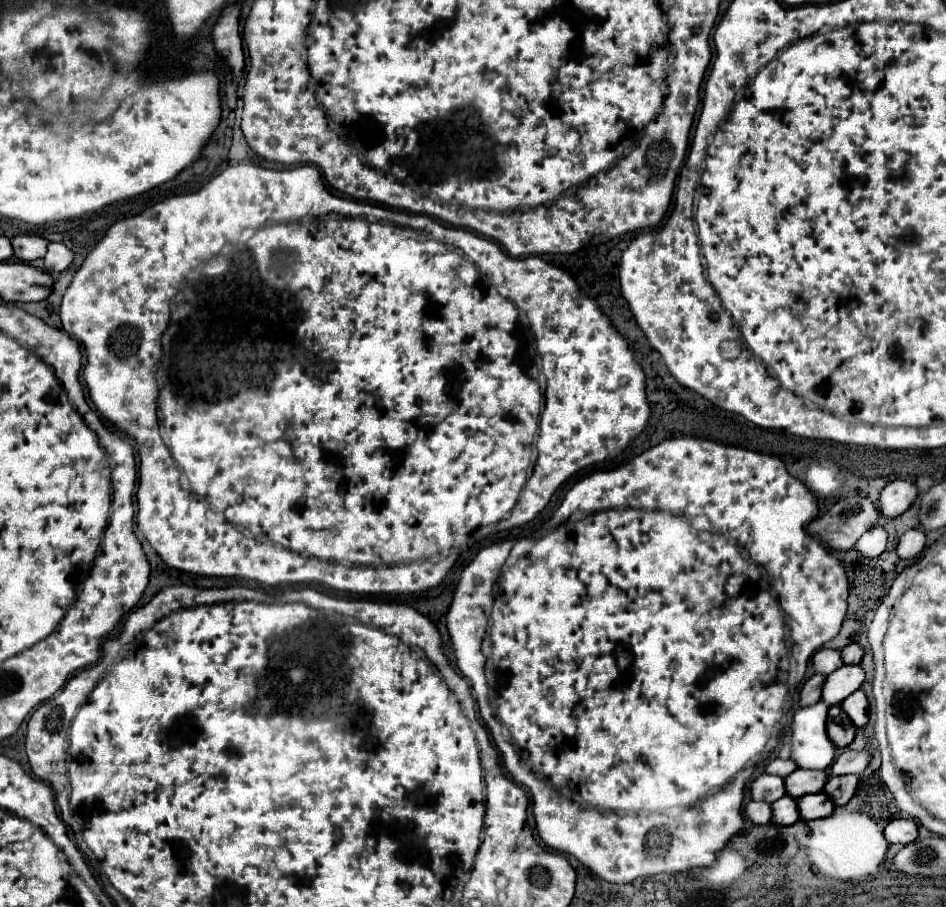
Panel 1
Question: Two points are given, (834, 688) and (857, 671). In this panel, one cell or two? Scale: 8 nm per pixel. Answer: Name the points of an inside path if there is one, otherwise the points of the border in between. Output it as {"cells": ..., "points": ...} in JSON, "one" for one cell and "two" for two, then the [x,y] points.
{"cells":"one","points":[[842,684]]}

